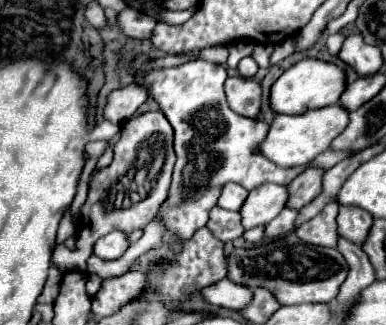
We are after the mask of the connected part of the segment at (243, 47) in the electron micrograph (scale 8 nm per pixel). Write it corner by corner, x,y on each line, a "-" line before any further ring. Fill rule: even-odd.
242,40
242,42
234,42
232,46
228,46
230,50
230,56
228,56
228,68
236,70
238,62
244,58
244,56
250,56
252,50
254,50
254,42
248,42
248,40

